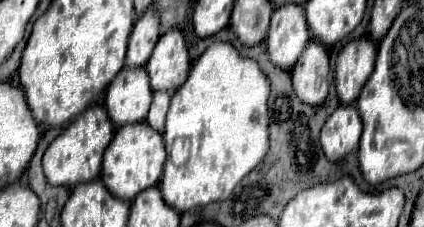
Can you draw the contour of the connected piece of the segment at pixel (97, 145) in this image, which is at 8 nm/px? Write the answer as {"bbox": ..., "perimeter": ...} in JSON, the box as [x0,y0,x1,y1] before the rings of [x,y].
{"bbox":[43,106,115,188],"perimeter":[[[91,106],[81,116],[77,116],[69,124],[69,128],[51,142],[51,146],[47,148],[47,152],[43,156],[43,170],[45,170],[45,178],[49,180],[49,184],[73,188],[77,184],[83,184],[85,180],[99,178],[103,152],[109,146],[113,132],[115,132],[115,128],[113,128],[105,108],[101,108],[101,106]]]}

